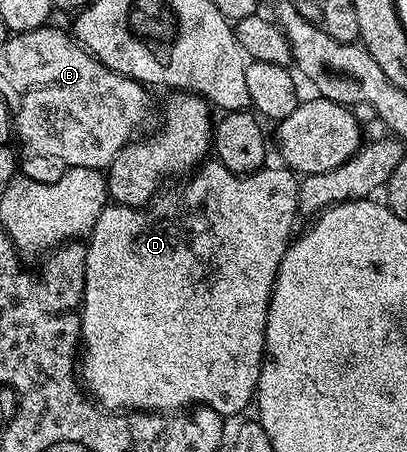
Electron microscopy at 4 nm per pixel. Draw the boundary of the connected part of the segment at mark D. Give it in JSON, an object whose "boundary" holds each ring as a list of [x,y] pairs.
{"boundary":[[[215,160],[205,161],[196,167],[191,175],[183,180],[177,181],[177,186],[169,185],[167,188],[161,189],[156,197],[148,203],[146,208],[137,208],[134,206],[117,206],[109,204],[105,206],[103,212],[98,216],[98,220],[94,224],[91,234],[86,239],[86,249],[84,252],[84,267],[86,268],[86,280],[84,281],[84,299],[80,305],[80,340],[82,343],[82,361],[78,366],[78,374],[82,379],[82,386],[90,395],[93,402],[97,406],[109,412],[184,412],[189,408],[197,406],[209,406],[225,416],[238,416],[253,401],[256,385],[258,384],[258,376],[260,375],[260,365],[264,362],[264,341],[266,340],[266,320],[268,319],[268,309],[270,308],[270,300],[272,299],[272,289],[276,283],[278,276],[278,268],[282,264],[282,256],[287,252],[290,243],[293,241],[294,233],[292,229],[296,226],[296,218],[298,219],[298,211],[300,208],[300,184],[297,175],[283,165],[269,165],[262,170],[256,170],[252,174],[235,174],[230,172],[230,168],[226,168],[220,162]]]}

